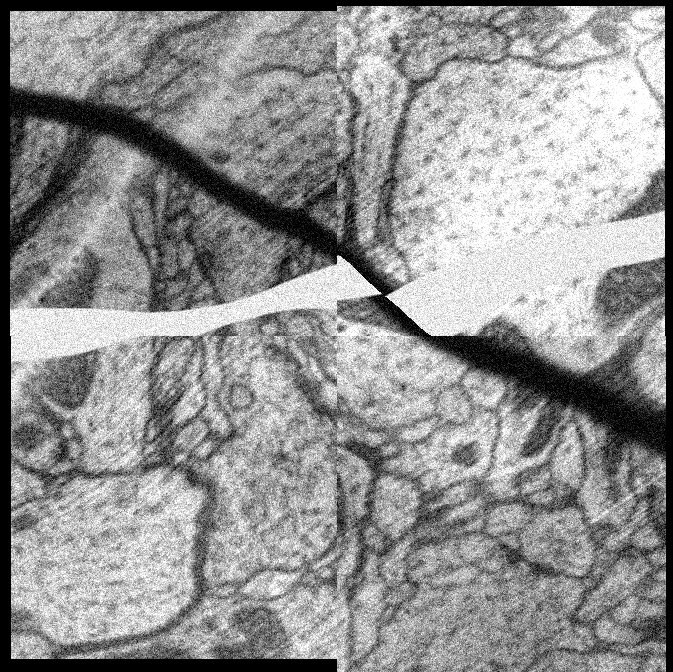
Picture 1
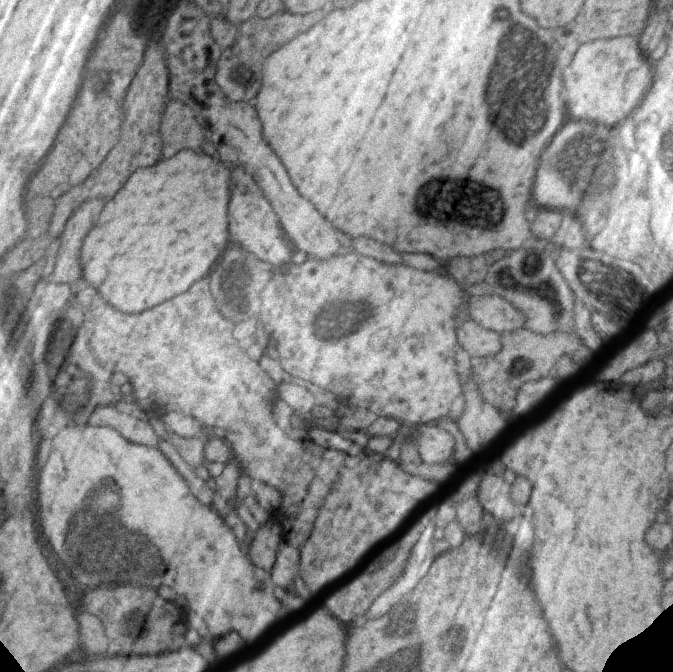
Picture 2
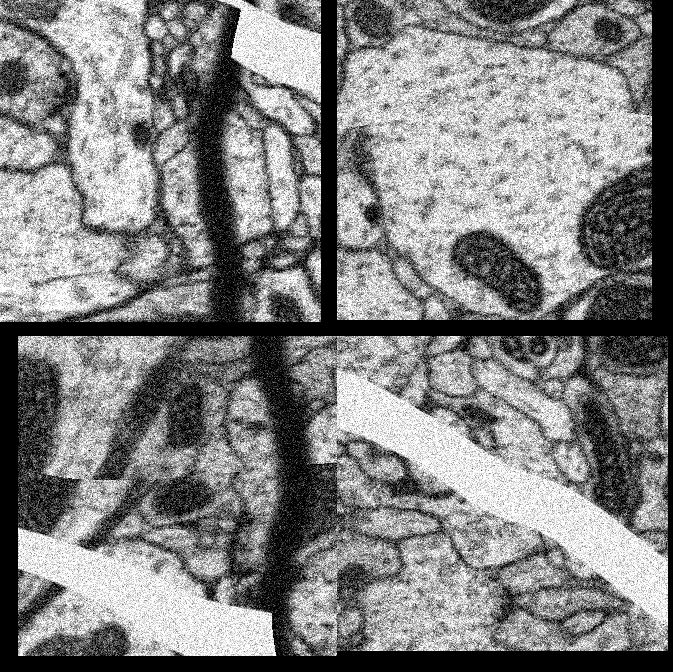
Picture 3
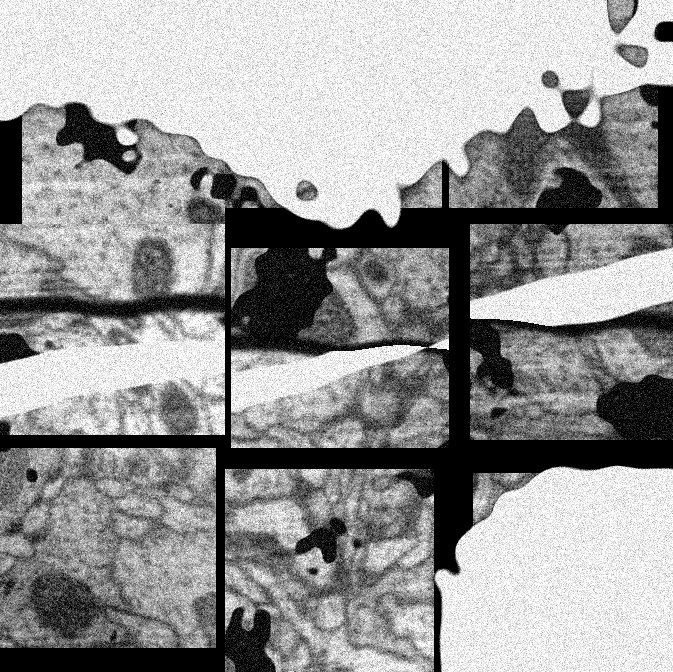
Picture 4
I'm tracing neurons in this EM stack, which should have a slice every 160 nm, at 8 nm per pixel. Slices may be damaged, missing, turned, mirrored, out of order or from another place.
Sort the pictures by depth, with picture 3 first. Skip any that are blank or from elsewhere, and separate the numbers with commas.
3, 2, 1, 4

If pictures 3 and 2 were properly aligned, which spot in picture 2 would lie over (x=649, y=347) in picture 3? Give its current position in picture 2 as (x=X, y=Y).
(x=608, y=194)

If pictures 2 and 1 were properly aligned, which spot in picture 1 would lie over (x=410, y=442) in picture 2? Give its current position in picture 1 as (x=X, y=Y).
(x=339, y=436)

